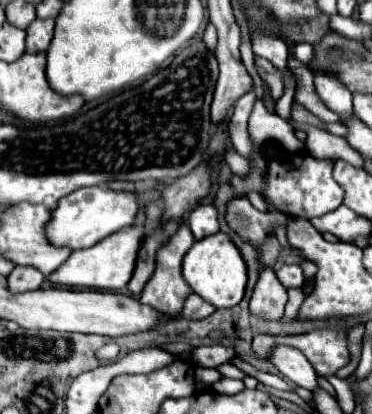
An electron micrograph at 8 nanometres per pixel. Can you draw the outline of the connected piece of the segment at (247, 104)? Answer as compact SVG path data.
M255 91L245 93L233 109L233 115L227 123L229 129L229 137L233 147L237 149L237 153L241 157L245 157L249 161L249 173L247 175L231 175L231 187L233 191L241 193L241 195L249 195L251 191L257 191L261 195L265 195L273 207L281 213L285 213L287 217L299 217L299 219L315 219L321 217L329 211L335 211L341 203L343 203L343 189L339 189L339 185L333 179L333 161L331 159L315 159L309 153L301 153L301 155L293 155L289 151L285 151L283 147L271 149L269 145L257 145L251 135L249 135L249 115L253 111L255 105Z

